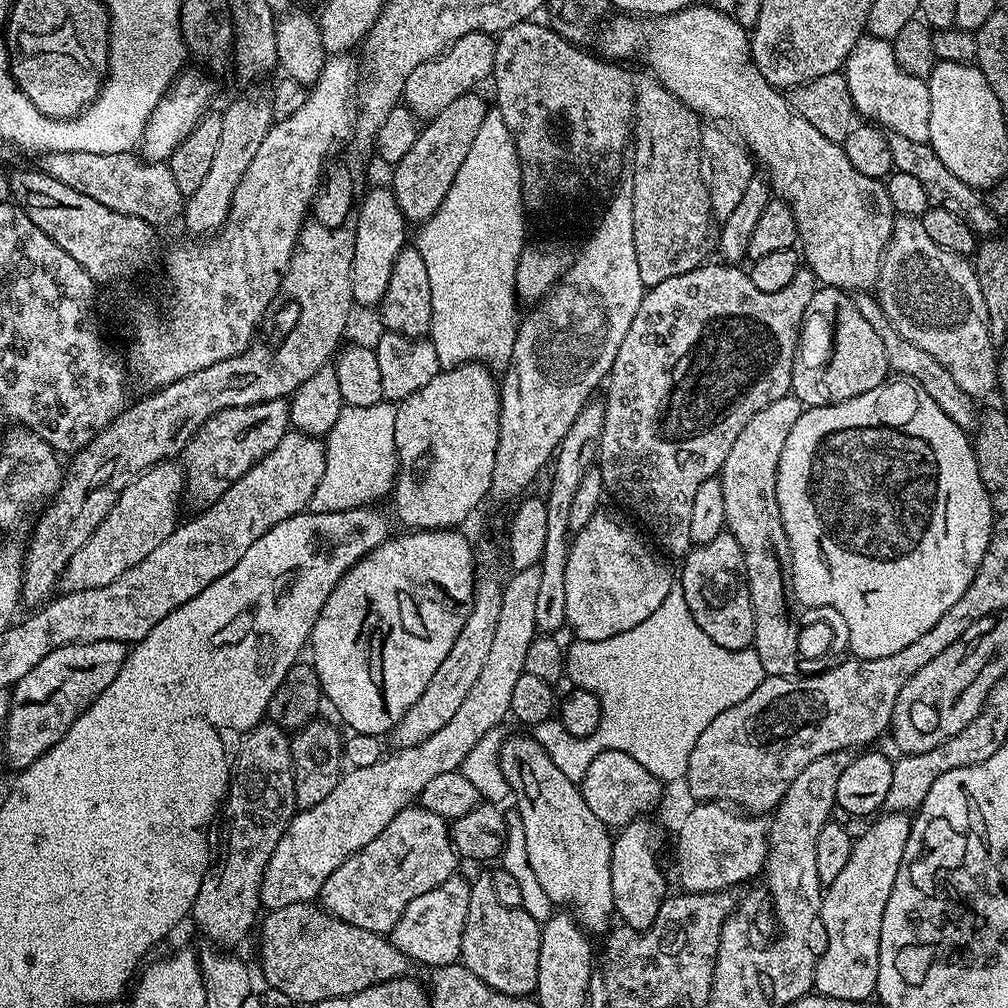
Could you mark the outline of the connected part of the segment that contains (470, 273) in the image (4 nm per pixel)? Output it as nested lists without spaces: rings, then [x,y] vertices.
[[[489,110],[478,126],[478,134],[450,190],[446,190],[446,198],[442,198],[442,206],[438,206],[436,213],[419,225],[417,232],[420,233],[414,240],[414,247],[422,254],[426,275],[430,278],[430,339],[441,366],[456,368],[459,364],[478,363],[493,370],[504,370],[511,361],[518,325],[516,271],[518,258],[526,247],[524,212],[526,205],[520,189],[520,159],[514,138],[506,122],[502,122],[502,114]]]

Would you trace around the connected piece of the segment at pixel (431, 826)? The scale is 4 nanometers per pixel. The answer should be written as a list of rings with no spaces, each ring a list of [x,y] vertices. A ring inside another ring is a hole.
[[[409,806],[404,808],[392,819],[390,826],[374,838],[374,842],[366,842],[362,850],[358,850],[322,886],[318,900],[329,916],[337,920],[358,926],[362,930],[370,930],[381,934],[391,933],[392,928],[402,918],[406,906],[414,902],[414,898],[426,894],[426,890],[434,890],[442,886],[457,871],[458,857],[456,849],[452,846],[452,833],[447,819],[421,806]]]

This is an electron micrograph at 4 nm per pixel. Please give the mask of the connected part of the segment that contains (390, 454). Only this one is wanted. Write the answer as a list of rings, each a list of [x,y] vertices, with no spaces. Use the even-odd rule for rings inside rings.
[[[344,404],[338,414],[338,422],[329,430],[324,440],[326,470],[322,470],[322,482],[314,490],[308,508],[313,512],[330,514],[351,508],[371,505],[389,495],[396,482],[398,461],[394,442],[394,422],[384,406],[350,406]]]

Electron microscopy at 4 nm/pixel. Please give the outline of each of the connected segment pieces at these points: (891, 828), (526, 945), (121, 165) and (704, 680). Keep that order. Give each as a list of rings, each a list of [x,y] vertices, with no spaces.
[[[885,811],[876,819],[871,821],[873,824],[861,836],[857,835],[853,839],[852,853],[850,859],[846,861],[846,867],[822,892],[820,921],[824,927],[826,947],[820,959],[816,961],[814,981],[815,991],[821,996],[861,1002],[867,1002],[876,996],[882,914],[886,914],[886,902],[890,902],[890,890],[894,890],[894,878],[898,878],[898,866],[902,866],[902,854],[906,854],[906,842],[910,838],[912,829],[912,820],[903,812]]]
[[[484,874],[470,883],[470,906],[466,906],[466,922],[462,930],[462,938],[458,941],[459,959],[486,986],[498,990],[507,996],[523,996],[535,993],[538,978],[538,950],[540,949],[540,929],[542,924],[530,916],[522,907],[502,906],[494,895],[491,875]]]
[[[82,150],[73,152],[45,152],[39,157],[39,171],[50,174],[50,178],[58,178],[58,182],[70,186],[70,190],[78,190],[78,194],[86,194],[86,198],[94,198],[94,202],[102,202],[102,206],[110,206],[110,210],[118,210],[118,214],[126,214],[134,218],[142,218],[153,226],[168,224],[184,211],[185,197],[178,190],[178,182],[174,182],[174,174],[167,163],[153,162],[141,158],[132,152],[122,154],[86,154]]]
[[[678,582],[673,583],[670,594],[666,594],[666,602],[662,602],[662,606],[658,606],[658,610],[654,610],[654,614],[650,614],[650,618],[646,618],[646,622],[638,622],[638,626],[634,626],[634,630],[626,630],[622,634],[614,634],[614,638],[604,640],[604,646],[600,646],[600,654],[610,654],[612,658],[616,658],[616,684],[618,684],[616,698],[628,698],[628,749],[624,752],[630,754],[630,758],[634,758],[634,762],[646,766],[646,770],[650,770],[650,774],[657,776],[661,782],[676,780],[679,776],[681,779],[688,771],[690,750],[694,750],[694,742],[698,742],[702,730],[706,730],[706,726],[710,726],[710,722],[714,722],[714,718],[718,718],[718,714],[722,714],[722,710],[726,710],[730,706],[738,706],[738,702],[742,702],[750,694],[754,694],[754,690],[758,690],[758,686],[765,678],[762,670],[762,658],[758,658],[758,654],[752,648],[743,648],[737,652],[726,650],[726,646],[718,646],[718,642],[713,642],[702,631],[702,626],[698,626],[698,622],[694,622],[694,618],[686,606],[686,594],[682,594],[682,586]]]

